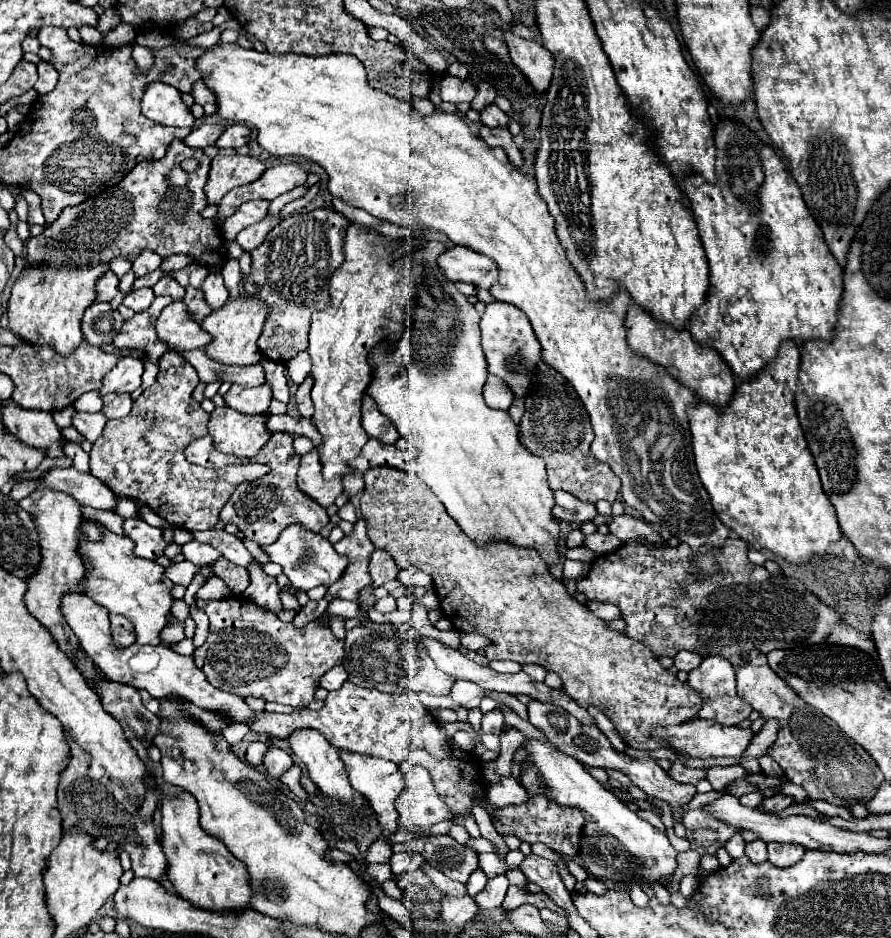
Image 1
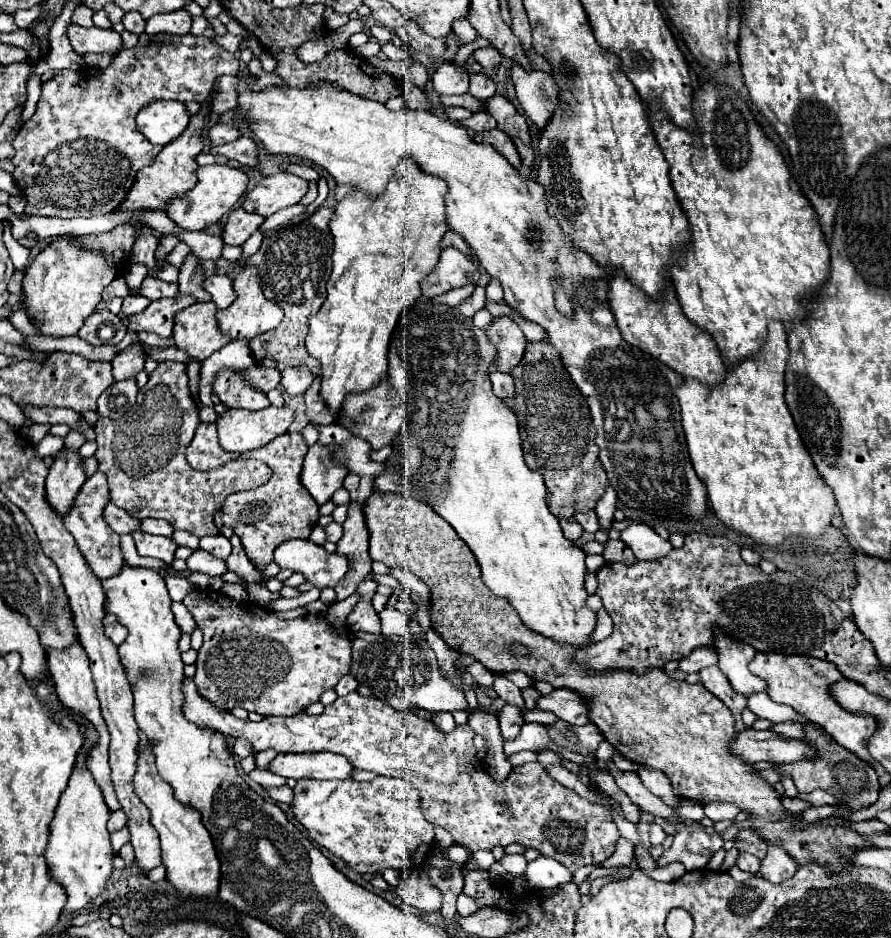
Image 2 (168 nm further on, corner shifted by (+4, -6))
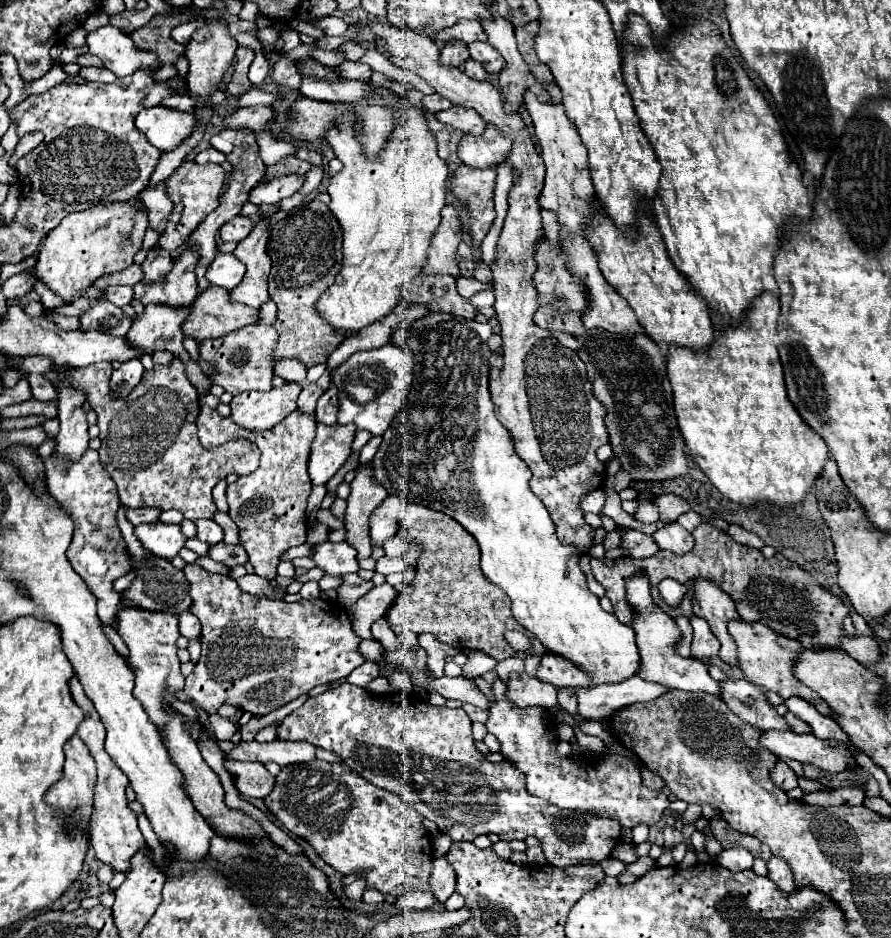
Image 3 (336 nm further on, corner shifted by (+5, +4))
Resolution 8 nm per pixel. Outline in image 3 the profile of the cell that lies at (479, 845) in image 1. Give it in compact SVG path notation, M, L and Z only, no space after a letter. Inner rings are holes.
M438 834L434 840L432 840L432 848L434 848L434 856L444 856L446 850L452 846L452 838L448 838L446 834Z

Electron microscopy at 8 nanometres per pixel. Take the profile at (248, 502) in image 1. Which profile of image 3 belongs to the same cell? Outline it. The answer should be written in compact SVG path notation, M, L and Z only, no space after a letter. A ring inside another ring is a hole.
M202 406L198 420L198 438L200 444L210 450L220 444L220 438L246 438L256 442L262 452L260 466L248 474L238 478L234 484L228 484L226 498L230 504L230 518L240 528L240 546L246 550L254 572L262 578L276 578L276 566L280 562L280 554L290 546L298 546L306 542L306 498L310 496L312 482L308 476L308 454L310 444L314 440L316 418L308 416L300 410L294 410L280 424L270 430L250 432L238 430L230 418L222 418L214 408ZM260 506L260 508L256 508ZM266 506L266 508L264 508ZM254 510L260 510L254 514Z

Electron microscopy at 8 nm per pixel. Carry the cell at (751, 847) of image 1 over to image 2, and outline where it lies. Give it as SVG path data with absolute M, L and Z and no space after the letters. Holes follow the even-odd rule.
M743 852L743 854L739 854L739 858L737 858L737 868L745 870L745 872L757 874L757 872L759 872L759 860L757 860L753 854Z

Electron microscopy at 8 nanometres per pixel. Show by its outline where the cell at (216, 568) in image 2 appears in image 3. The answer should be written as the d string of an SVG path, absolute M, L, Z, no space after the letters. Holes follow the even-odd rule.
M218 542L214 546L210 546L208 556L224 566L236 566L236 564L244 564L248 560L246 552L240 546L228 546L224 542Z

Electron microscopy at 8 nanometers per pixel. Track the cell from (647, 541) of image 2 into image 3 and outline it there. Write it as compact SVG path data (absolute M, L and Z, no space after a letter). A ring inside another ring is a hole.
M678 522L674 524L666 524L664 528L656 530L652 534L654 542L658 544L658 548L670 550L674 554L686 554L692 546L694 546L694 538L688 530L684 530Z

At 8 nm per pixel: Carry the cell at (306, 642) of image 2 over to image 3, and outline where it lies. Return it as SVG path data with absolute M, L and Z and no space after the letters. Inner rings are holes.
M186 564L184 576L190 584L190 610L202 624L202 656L194 666L194 672L186 678L184 694L208 714L214 714L222 704L232 704L240 710L252 712L254 716L266 716L274 708L306 694L314 686L346 678L350 670L364 662L364 656L358 650L362 638L352 630L350 616L342 606L338 616L336 608L320 598L286 604L266 596L252 596L242 592L236 580L222 574L210 574L196 564Z

